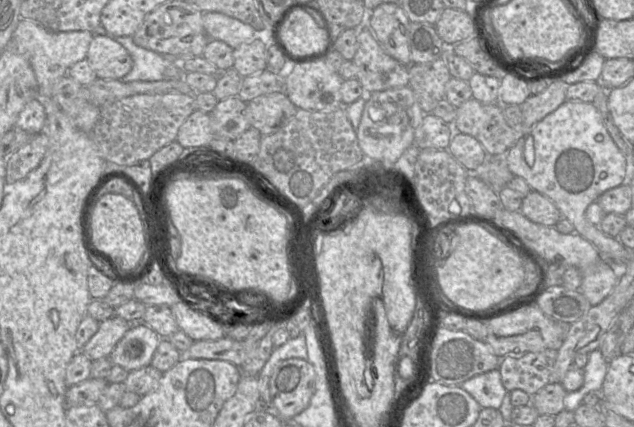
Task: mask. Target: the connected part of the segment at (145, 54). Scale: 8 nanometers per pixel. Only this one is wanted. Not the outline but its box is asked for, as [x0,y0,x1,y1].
[105,32,173,83]

